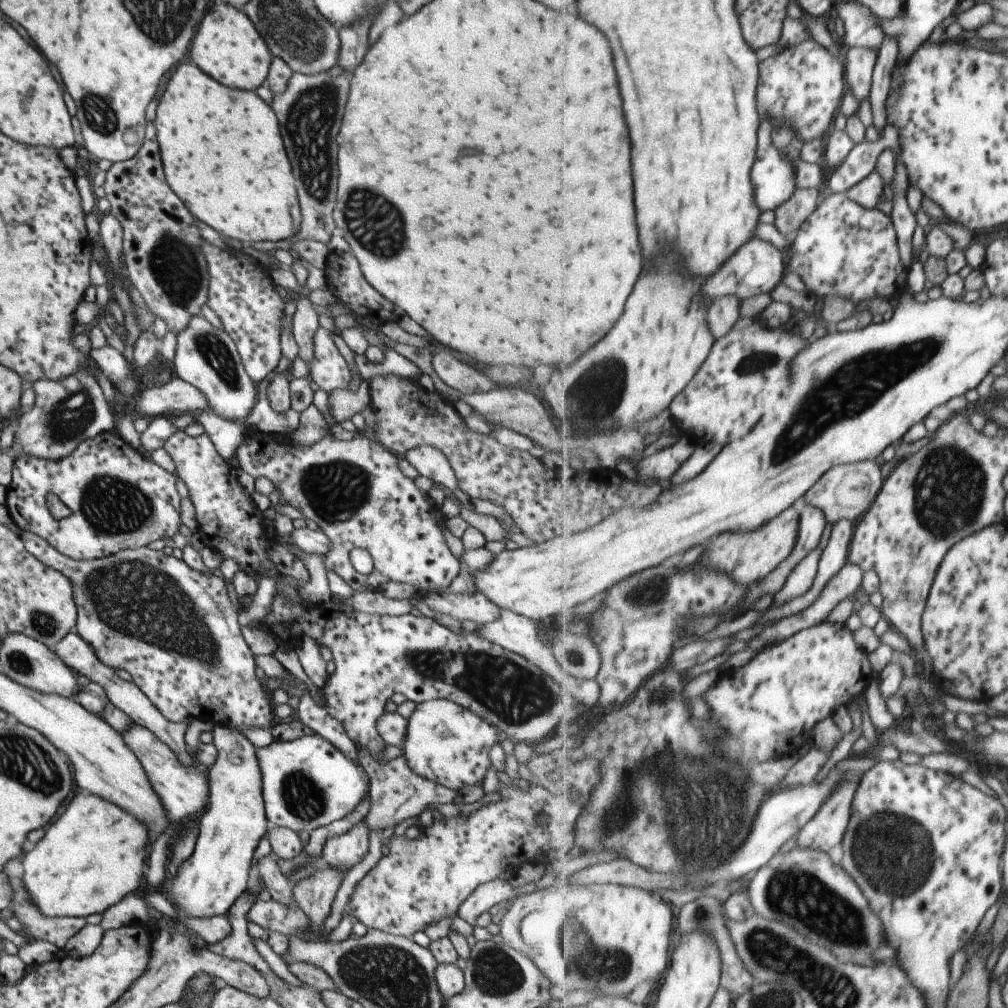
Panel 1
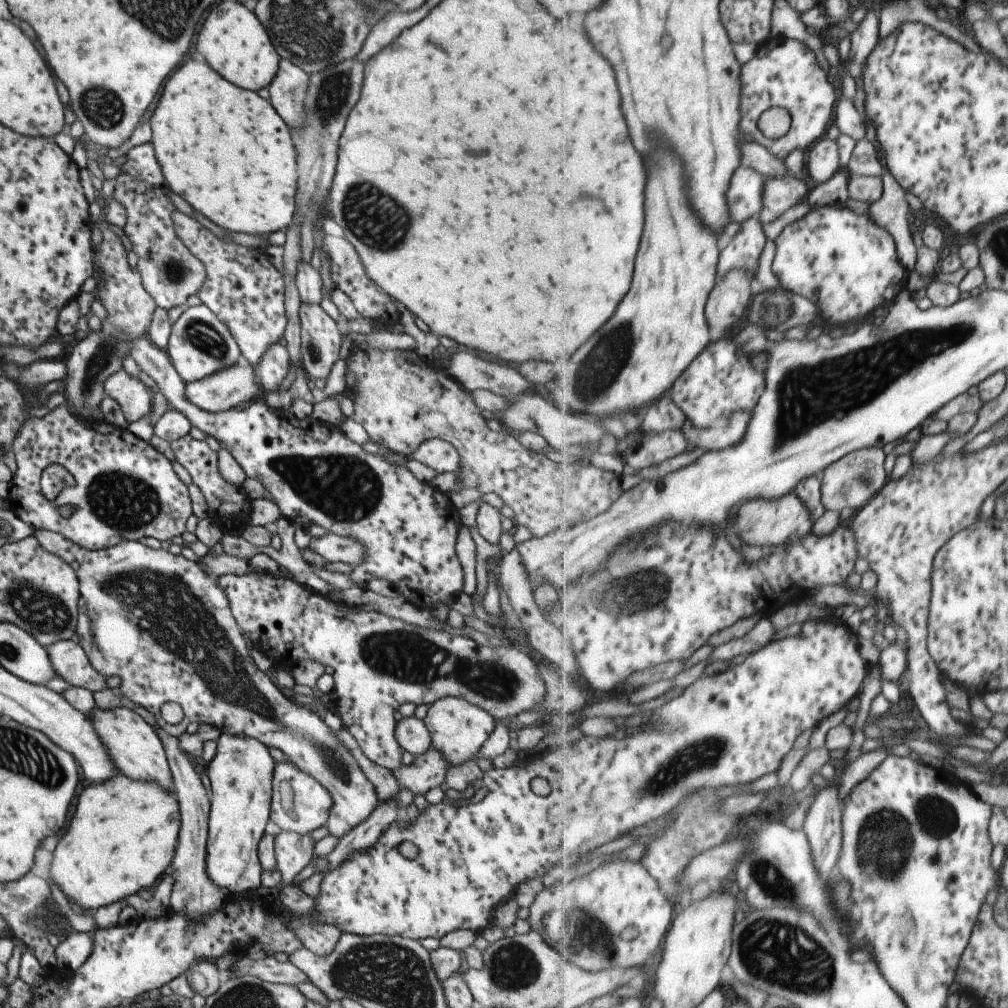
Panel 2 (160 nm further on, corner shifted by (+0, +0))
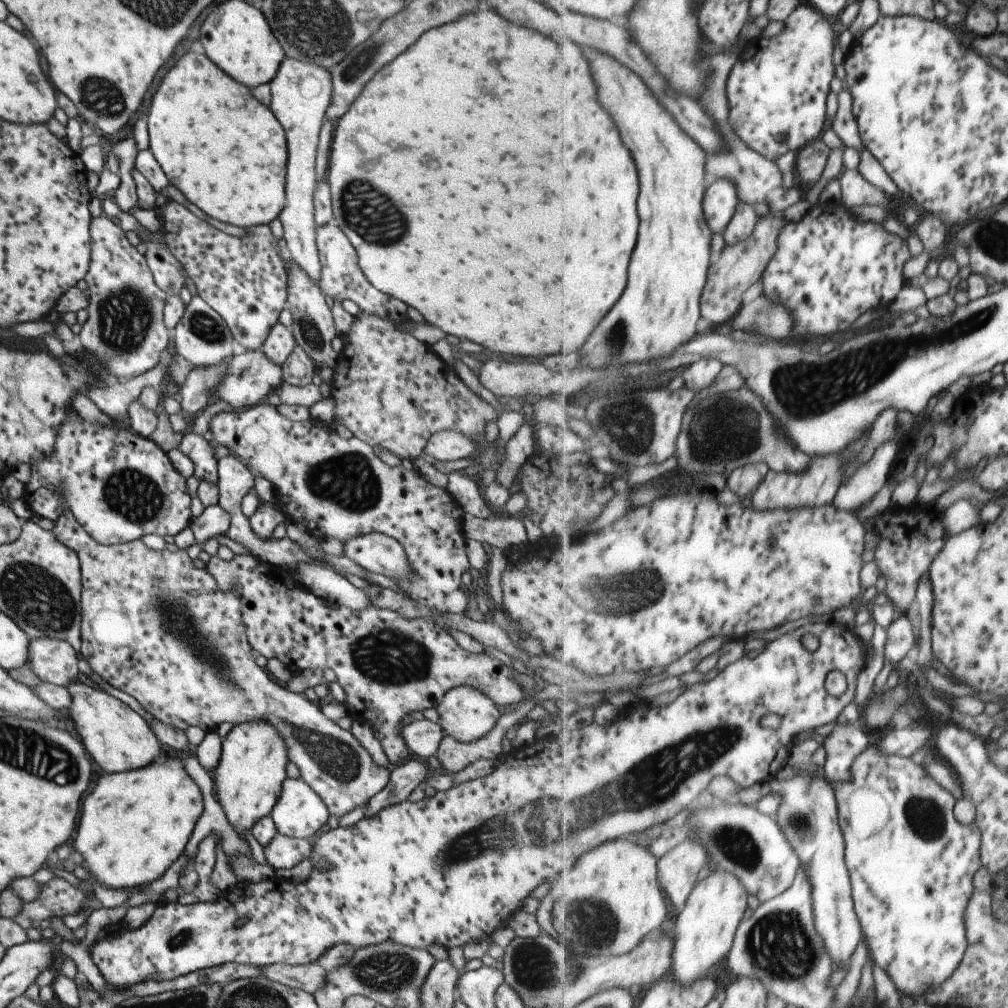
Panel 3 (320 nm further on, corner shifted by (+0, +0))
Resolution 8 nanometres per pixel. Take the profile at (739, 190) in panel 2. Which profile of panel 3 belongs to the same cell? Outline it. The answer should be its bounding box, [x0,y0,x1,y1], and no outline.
[705,180,741,235]

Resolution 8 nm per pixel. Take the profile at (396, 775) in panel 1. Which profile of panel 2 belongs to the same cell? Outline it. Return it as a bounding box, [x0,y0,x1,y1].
[391,748,449,795]

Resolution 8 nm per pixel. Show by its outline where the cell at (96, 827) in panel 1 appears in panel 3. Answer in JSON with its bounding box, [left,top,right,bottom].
[73,756,203,890]

